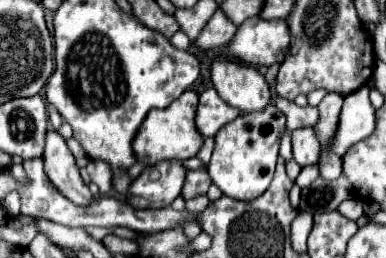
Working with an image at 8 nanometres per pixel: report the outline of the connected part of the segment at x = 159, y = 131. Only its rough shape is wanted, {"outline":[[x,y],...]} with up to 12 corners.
{"outline":[[184,91],[148,111],[136,161],[190,159],[202,147],[194,127],[198,95]]}

